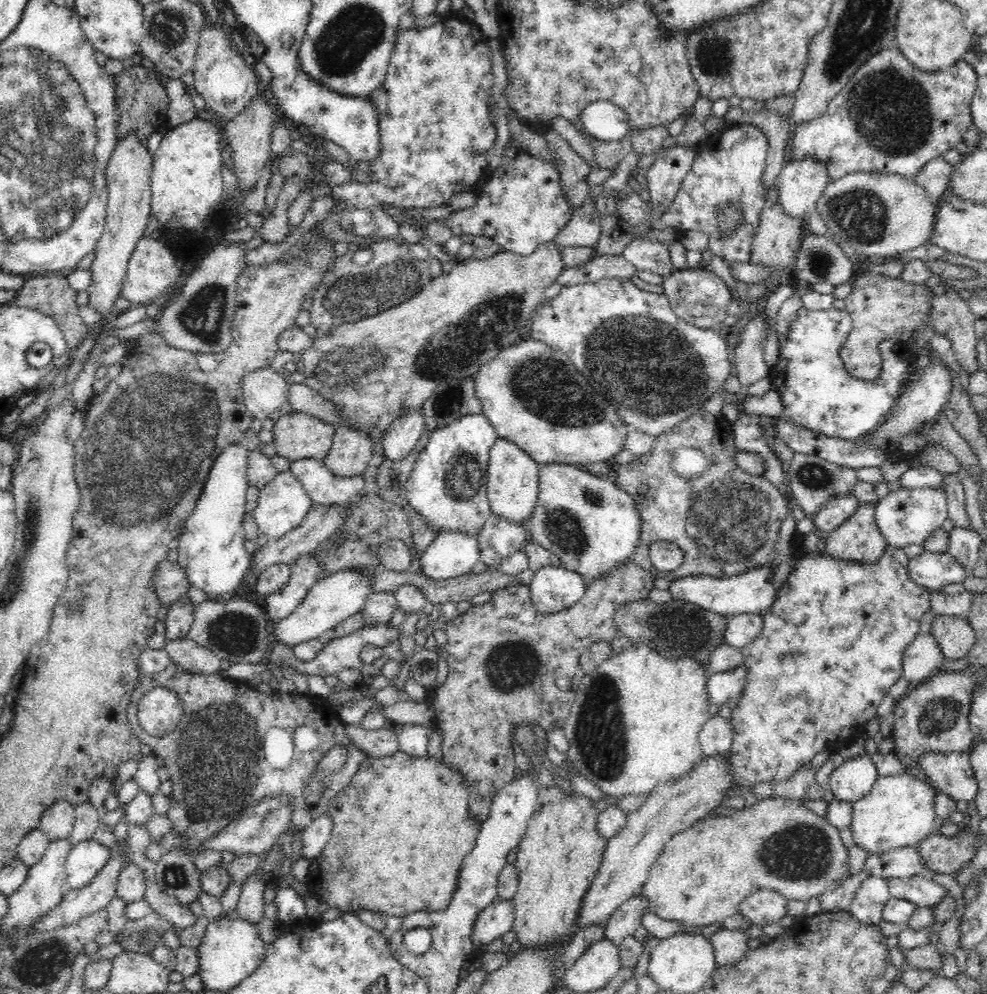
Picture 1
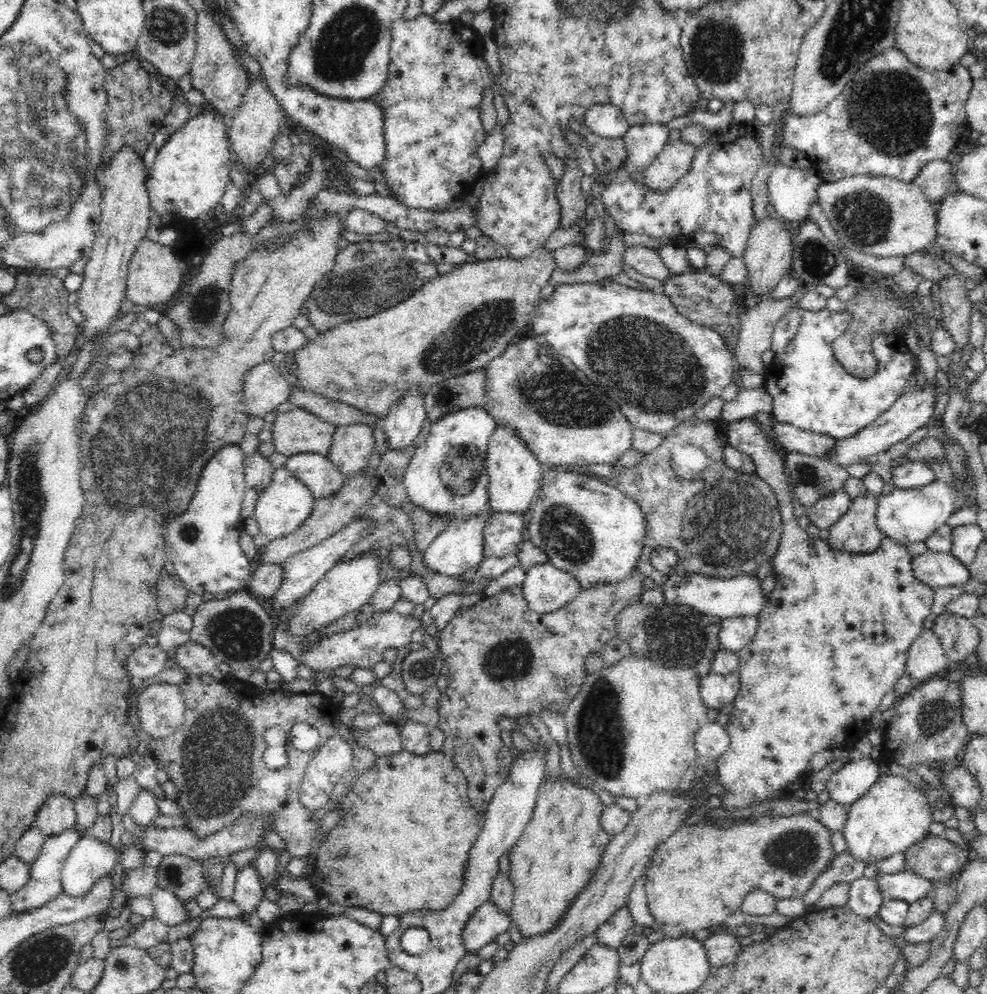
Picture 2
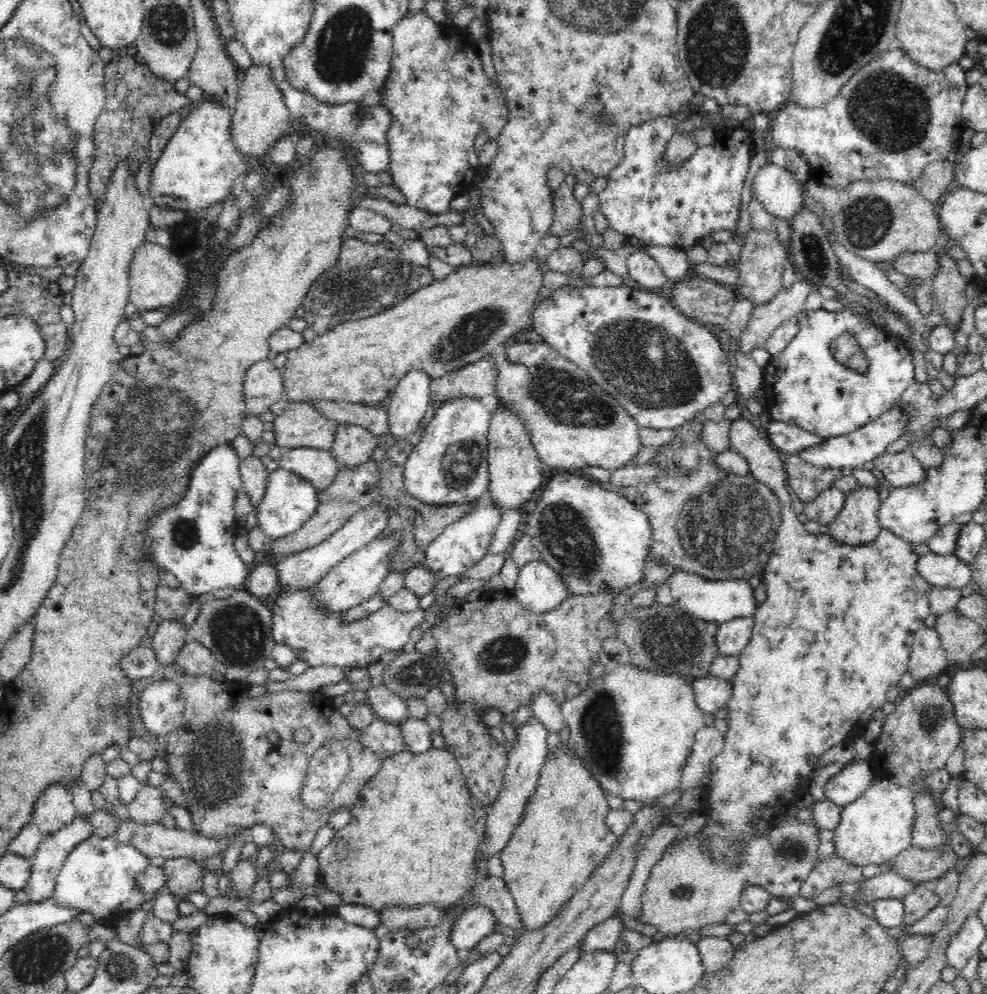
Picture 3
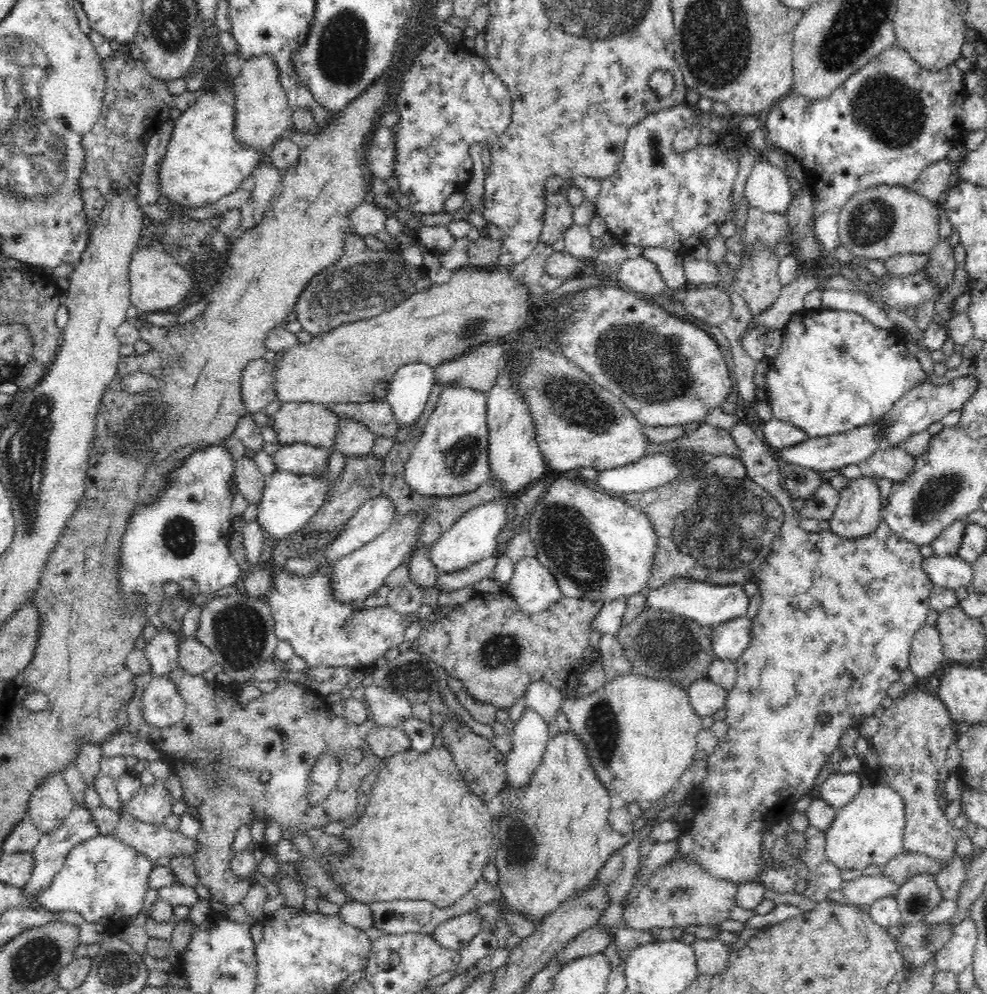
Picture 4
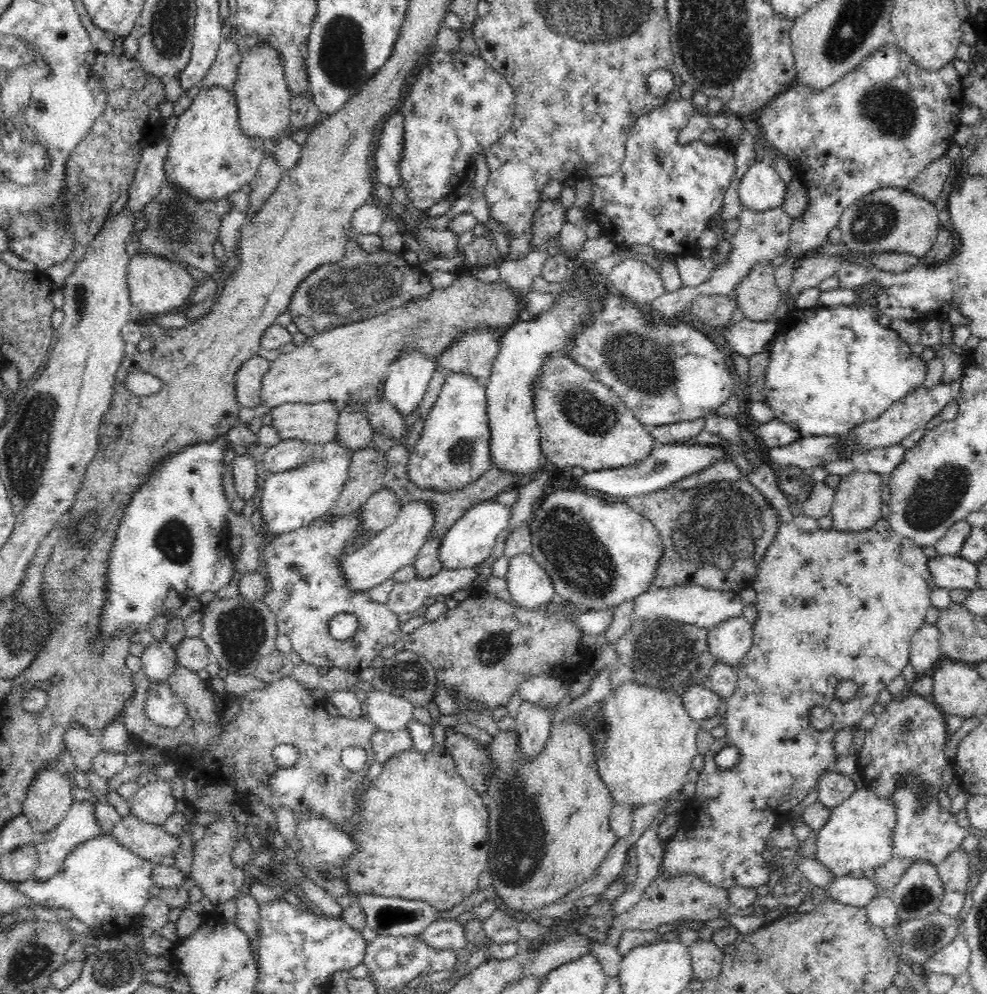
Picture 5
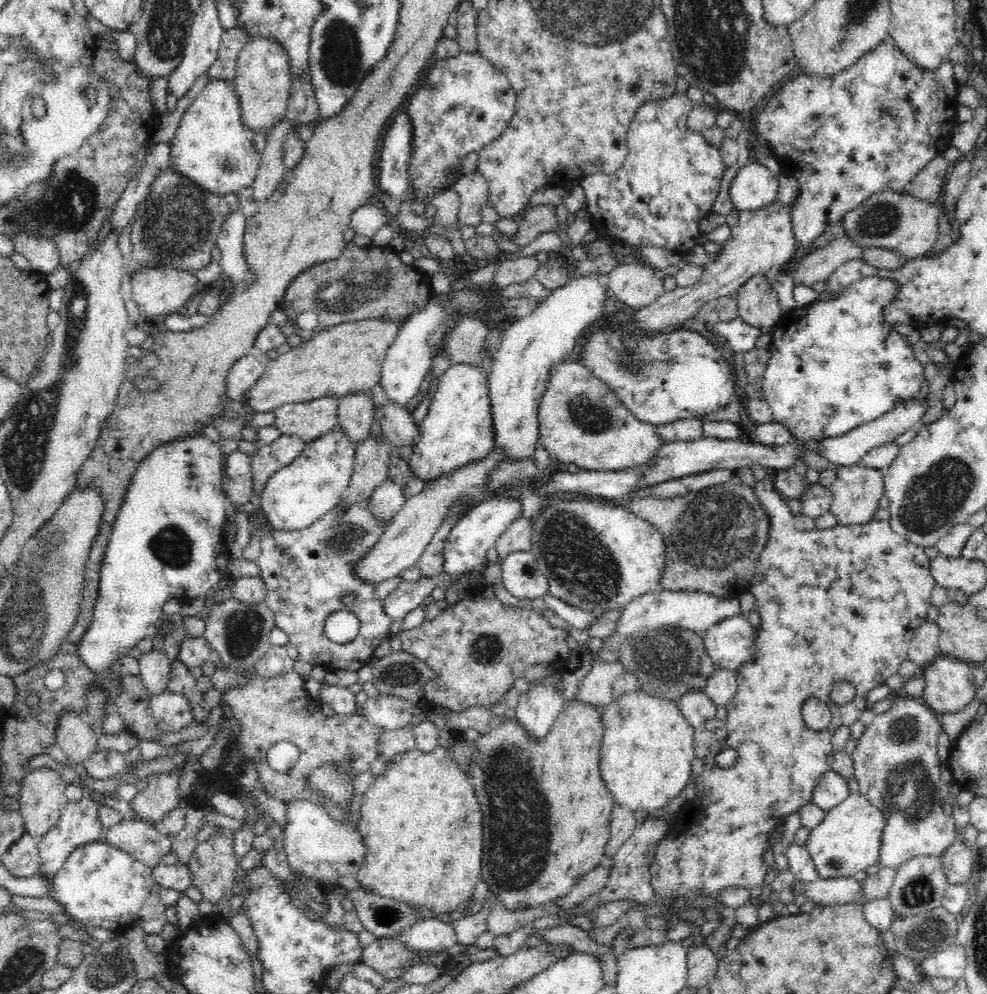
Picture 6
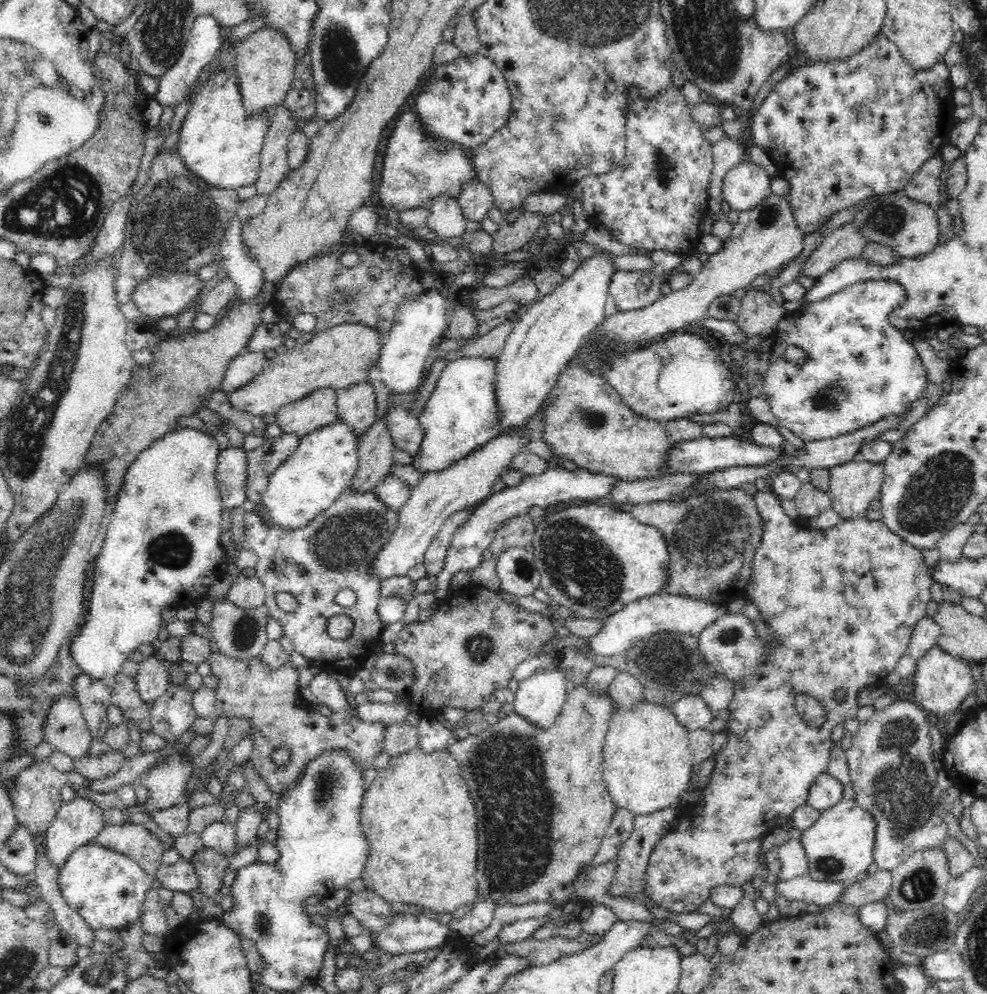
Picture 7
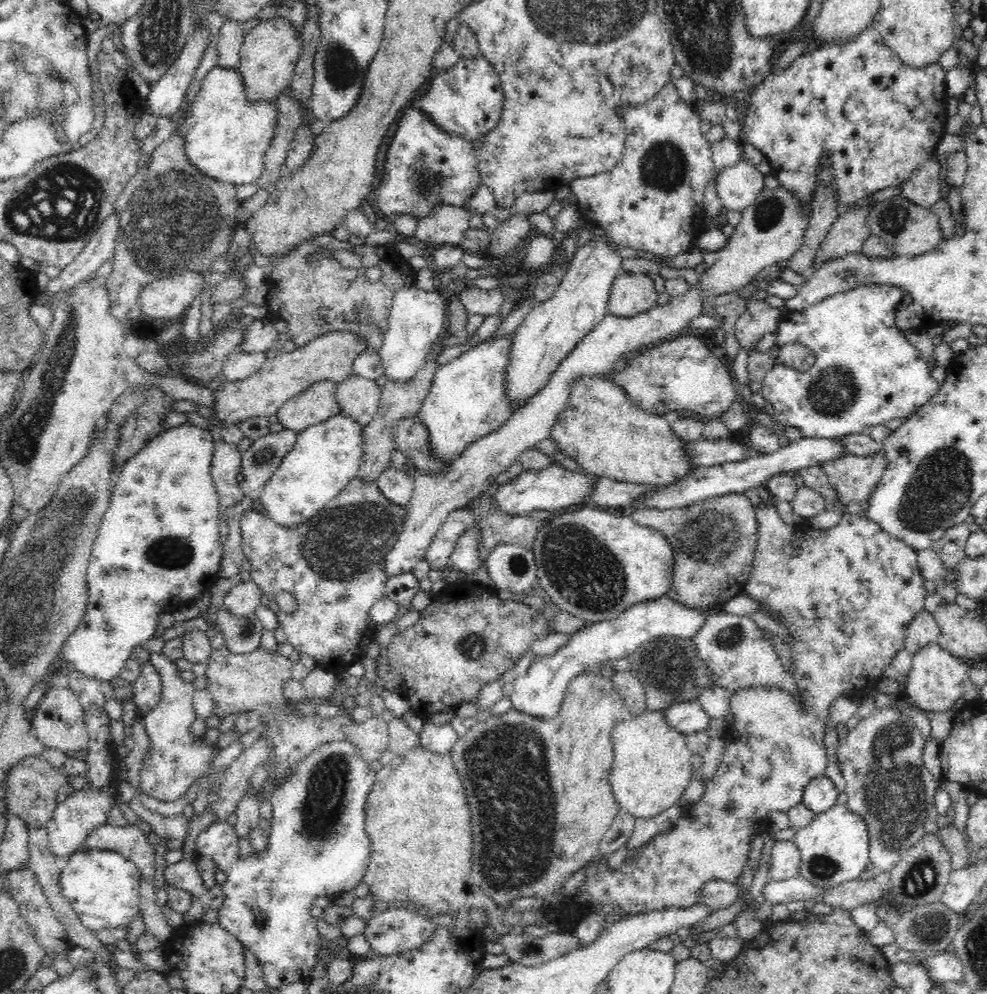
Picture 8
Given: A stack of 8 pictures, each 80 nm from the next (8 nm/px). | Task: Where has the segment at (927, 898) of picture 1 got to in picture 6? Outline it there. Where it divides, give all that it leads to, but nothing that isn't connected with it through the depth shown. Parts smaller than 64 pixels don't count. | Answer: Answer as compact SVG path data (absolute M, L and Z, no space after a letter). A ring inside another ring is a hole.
M854 877L816 879L815 881L795 881L791 884L795 894L808 896L812 902L822 906L846 903L862 903L862 885Z

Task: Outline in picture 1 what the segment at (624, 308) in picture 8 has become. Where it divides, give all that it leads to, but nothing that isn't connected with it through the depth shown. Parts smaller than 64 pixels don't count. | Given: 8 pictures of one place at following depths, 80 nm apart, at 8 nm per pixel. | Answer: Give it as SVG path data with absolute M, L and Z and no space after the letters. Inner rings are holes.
M634 240L624 248L622 256L637 270L654 272L654 274L660 274L664 279L675 272L667 242Z

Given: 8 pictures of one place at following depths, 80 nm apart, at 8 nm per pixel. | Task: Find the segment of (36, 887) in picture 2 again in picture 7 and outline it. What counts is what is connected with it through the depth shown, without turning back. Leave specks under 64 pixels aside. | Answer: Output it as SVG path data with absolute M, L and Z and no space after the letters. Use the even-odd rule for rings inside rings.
M77 795L71 802L63 802L48 830L44 833L46 857L54 867L62 868L70 855L81 846L88 845L91 840L105 827L103 810L94 802L79 798Z

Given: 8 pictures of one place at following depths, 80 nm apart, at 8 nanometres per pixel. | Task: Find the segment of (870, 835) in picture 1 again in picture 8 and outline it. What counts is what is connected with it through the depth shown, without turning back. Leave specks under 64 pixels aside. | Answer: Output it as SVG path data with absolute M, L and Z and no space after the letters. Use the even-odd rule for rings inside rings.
M836 804L815 817L804 828L796 830L794 844L801 854L799 875L820 888L835 887L849 880L860 879L869 861L869 834L861 816Z

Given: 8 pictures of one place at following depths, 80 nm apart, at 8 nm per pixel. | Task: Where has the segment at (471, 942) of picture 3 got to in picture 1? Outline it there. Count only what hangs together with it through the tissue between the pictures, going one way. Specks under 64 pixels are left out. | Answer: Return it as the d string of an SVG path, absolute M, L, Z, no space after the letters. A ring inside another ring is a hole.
M496 898L484 910L480 911L474 923L474 930L472 930L472 941L476 945L475 950L485 950L485 947L494 942L498 938L506 938L506 936L513 932L513 922L515 919L515 908L512 900L502 900Z

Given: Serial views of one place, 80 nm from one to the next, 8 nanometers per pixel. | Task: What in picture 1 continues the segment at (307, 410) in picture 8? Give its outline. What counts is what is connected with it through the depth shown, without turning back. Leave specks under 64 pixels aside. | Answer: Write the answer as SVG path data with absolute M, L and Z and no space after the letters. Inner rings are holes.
M292 411L273 425L277 454L290 462L300 459L326 459L337 426L312 415Z

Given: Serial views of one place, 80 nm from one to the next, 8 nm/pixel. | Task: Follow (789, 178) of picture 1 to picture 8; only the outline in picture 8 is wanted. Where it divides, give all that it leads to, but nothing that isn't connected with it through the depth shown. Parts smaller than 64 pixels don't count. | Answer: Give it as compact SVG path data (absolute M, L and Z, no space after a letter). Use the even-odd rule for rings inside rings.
M745 160L736 161L728 168L724 168L716 177L716 192L728 211L746 210L756 202L758 194L764 188L766 188L765 174L758 172Z

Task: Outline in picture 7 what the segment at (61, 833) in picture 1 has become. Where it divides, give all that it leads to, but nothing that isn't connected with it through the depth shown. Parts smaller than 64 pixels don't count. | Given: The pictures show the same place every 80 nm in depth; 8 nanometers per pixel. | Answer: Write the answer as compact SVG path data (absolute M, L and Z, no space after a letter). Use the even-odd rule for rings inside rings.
M48 758L36 759L30 766L20 770L12 779L11 787L14 790L9 792L18 823L28 828L33 835L45 833L63 804L61 790L68 784L68 776L70 774L67 772L60 772L52 767Z

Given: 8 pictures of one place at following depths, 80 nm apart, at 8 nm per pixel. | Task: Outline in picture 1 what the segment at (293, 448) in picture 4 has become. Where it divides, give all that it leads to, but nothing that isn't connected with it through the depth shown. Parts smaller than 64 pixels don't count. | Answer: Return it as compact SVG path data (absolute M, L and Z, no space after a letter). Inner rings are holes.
M294 460L289 470L304 485L312 504L344 505L352 498L360 498L366 493L362 475L338 476L322 460Z

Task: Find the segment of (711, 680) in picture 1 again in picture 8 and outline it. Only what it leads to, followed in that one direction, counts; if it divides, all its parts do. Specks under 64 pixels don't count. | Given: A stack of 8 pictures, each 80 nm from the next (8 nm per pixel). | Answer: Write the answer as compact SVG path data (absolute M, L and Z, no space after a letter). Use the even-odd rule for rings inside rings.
M699 700L673 704L665 709L664 715L668 725L684 736L705 731L710 720L708 714L702 710Z

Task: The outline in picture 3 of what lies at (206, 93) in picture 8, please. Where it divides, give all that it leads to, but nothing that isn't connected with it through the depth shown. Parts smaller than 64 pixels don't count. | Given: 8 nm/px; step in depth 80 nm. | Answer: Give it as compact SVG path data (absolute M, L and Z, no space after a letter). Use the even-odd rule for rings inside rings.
M204 97L196 103L196 107L191 108L190 113L181 118L177 131L154 164L149 188L150 204L176 211L200 212L226 200L232 194L232 185L246 175L248 160L246 155L238 151L231 137L232 110L212 98Z

